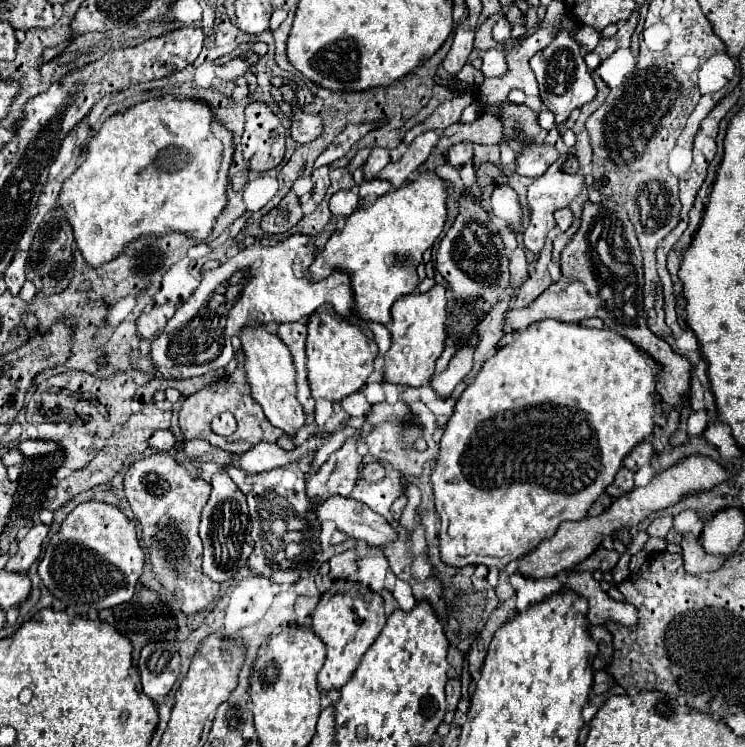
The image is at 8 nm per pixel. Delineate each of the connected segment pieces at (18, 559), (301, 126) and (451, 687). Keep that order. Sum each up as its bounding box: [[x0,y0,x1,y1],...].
[[5,524,49,574],[291,106,323,144],[445,678,461,710]]

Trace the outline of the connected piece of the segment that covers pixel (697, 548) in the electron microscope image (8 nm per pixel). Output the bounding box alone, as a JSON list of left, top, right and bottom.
[681,534,725,574]

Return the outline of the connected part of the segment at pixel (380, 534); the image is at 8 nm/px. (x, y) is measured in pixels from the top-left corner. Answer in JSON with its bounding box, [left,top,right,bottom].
[315,496,397,546]

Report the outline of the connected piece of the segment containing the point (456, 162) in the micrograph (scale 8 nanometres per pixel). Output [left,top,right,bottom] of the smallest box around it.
[447,142,473,168]

